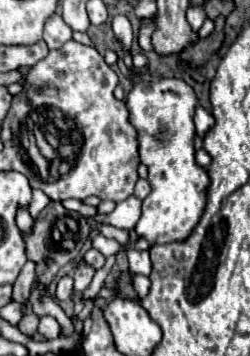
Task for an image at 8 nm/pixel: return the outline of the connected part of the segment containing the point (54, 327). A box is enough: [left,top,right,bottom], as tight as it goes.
[38,316,60,338]

